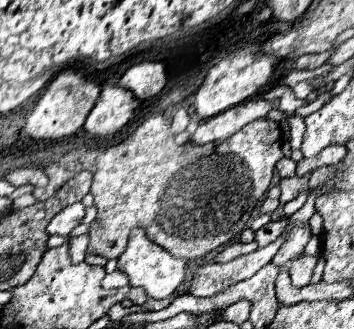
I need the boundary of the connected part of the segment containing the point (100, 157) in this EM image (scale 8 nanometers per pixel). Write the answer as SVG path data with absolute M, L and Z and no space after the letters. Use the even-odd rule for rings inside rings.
M154 115L154 117L144 119L144 123L142 123L128 139L124 139L124 141L118 143L118 145L112 145L112 147L106 147L106 149L74 149L74 151L66 153L58 163L48 165L48 167L46 167L46 175L50 177L50 183L48 183L46 187L36 187L34 197L36 197L38 201L46 201L46 199L50 199L74 173L80 173L82 169L84 169L84 171L90 171L92 177L94 177L90 191L92 191L92 195L94 195L94 207L98 209L98 215L96 215L96 219L90 223L90 231L88 231L88 237L90 237L88 253L102 255L102 257L108 257L108 259L120 257L120 253L122 253L124 247L126 247L128 233L130 233L134 227L142 227L142 229L146 229L146 235L148 235L150 241L154 241L156 245L164 247L164 249L170 251L174 257L190 261L190 259L204 257L204 255L210 253L210 251L216 251L220 245L224 245L224 243L236 239L236 237L246 229L246 223L248 223L248 219L250 219L250 213L252 213L254 207L262 201L262 197L266 195L266 191L268 191L268 187L270 187L270 181L272 181L272 177L274 177L274 165L276 165L276 163L280 161L280 157L282 157L282 151L280 151L282 141L284 141L284 137L282 137L280 123L270 121L268 117L262 117L262 119L256 119L256 121L250 121L248 125L244 125L240 131L236 131L234 135L230 135L230 137L224 139L224 141L214 141L214 143L206 143L206 145L194 145L194 143L176 145L176 143L172 141L172 133L170 133L170 125L168 125L166 117L164 117L164 115Z

